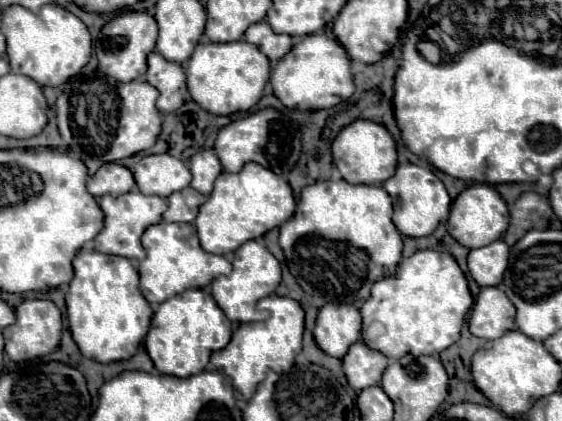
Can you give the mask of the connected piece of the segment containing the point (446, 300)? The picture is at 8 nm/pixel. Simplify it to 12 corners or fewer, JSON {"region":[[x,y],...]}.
{"region":[[448,251],[372,285],[362,337],[388,359],[460,339],[474,299]]}

